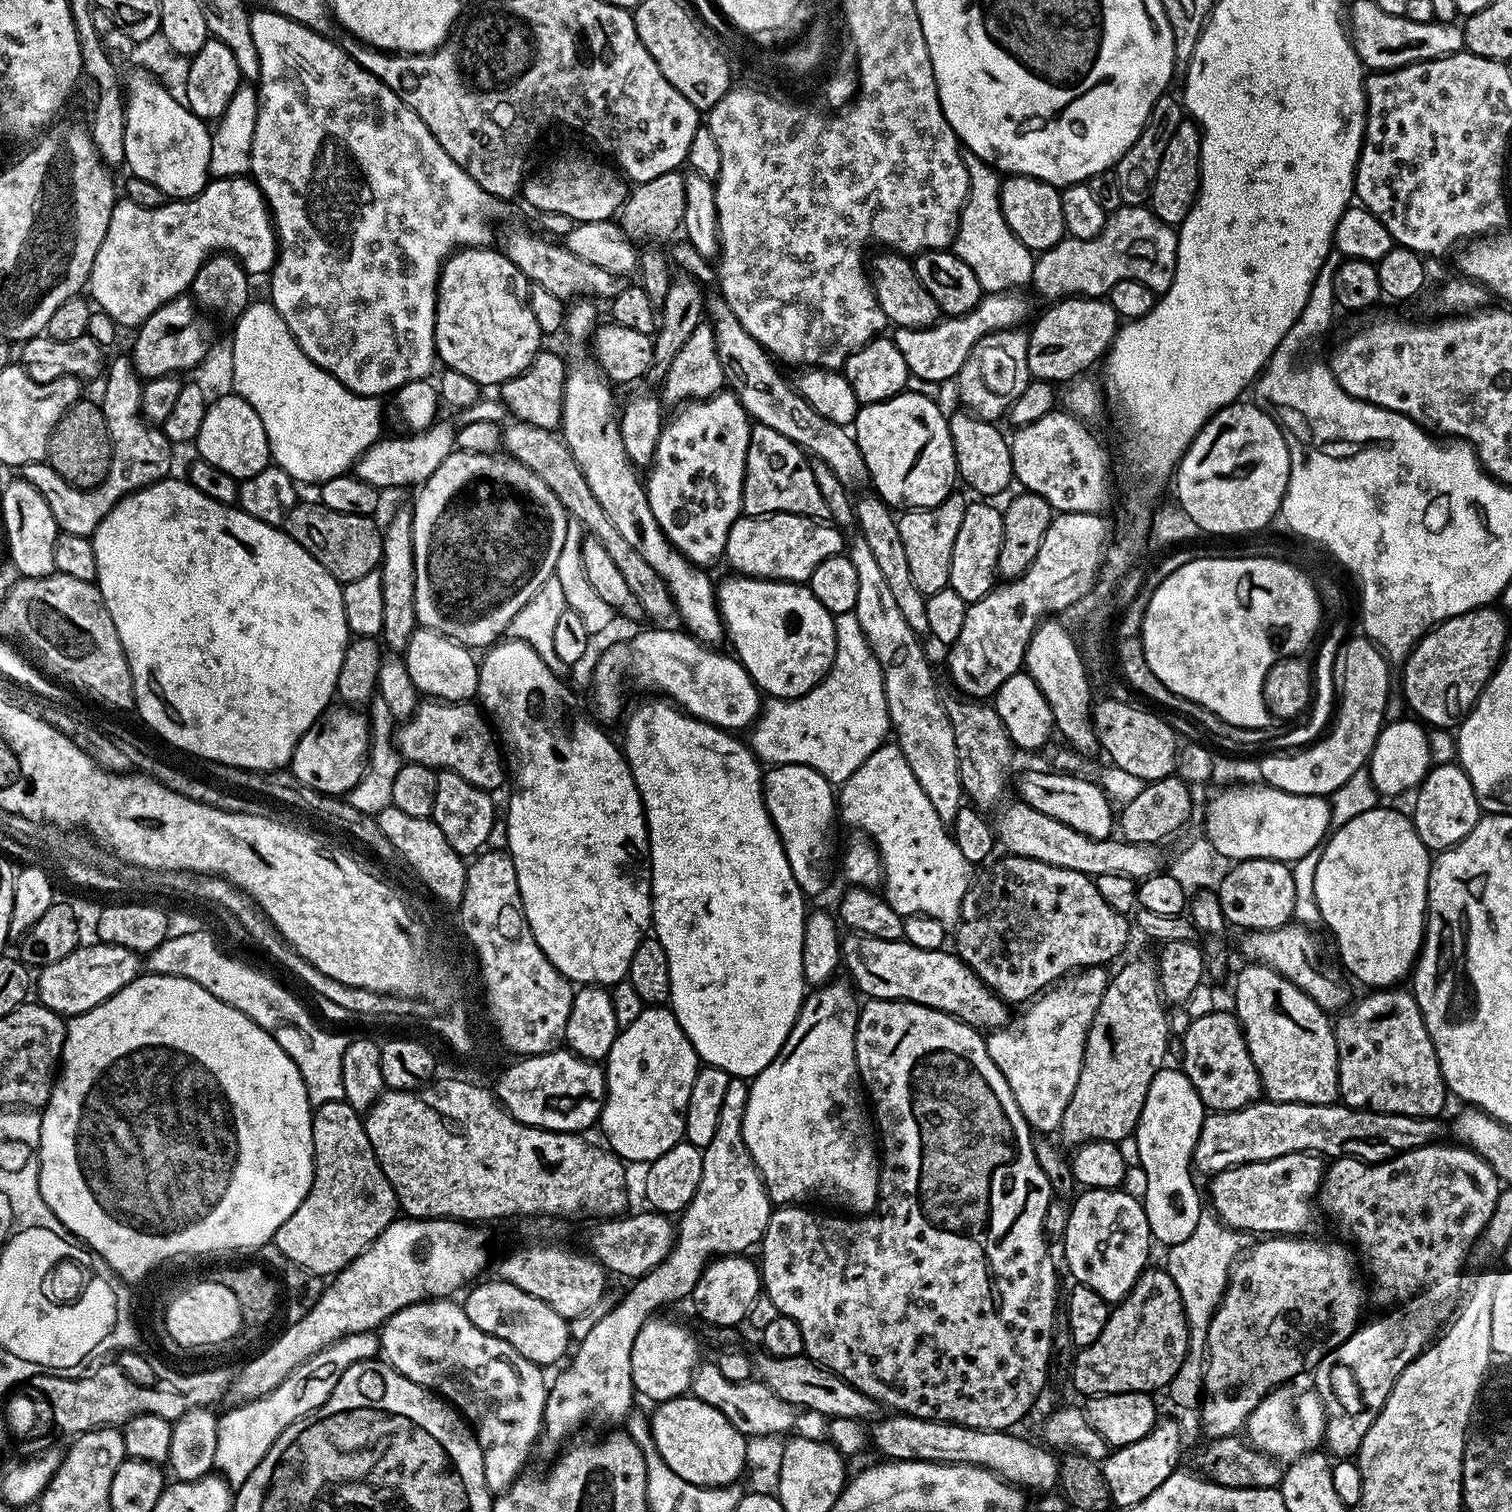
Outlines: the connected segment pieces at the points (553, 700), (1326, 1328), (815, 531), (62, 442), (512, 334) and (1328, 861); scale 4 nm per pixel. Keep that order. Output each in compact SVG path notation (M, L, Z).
M504 638L491 645L483 653L483 656L479 661L479 703L482 705L483 711L490 717L491 723L498 729L499 739L505 745L507 745L506 743L512 744L513 750L516 751L516 760L520 763L520 773L516 776L516 789L513 790L512 797L508 800L508 817L506 817L508 846L506 851L511 856L514 870L518 874L518 890L522 894L522 906L526 914L526 922L534 934L534 942L538 942L542 954L546 954L546 958L550 958L552 965L566 979L572 981L573 985L611 986L617 984L627 977L630 958L634 958L634 950L638 950L638 946L646 939L653 927L652 866L648 846L648 823L644 821L644 807L640 801L638 786L634 782L628 761L624 759L624 753L618 747L617 741L615 744L599 728L601 725L591 715L588 717L580 709L575 694L566 686L568 684L563 679L555 677L550 672L550 667L542 662L542 658L526 642Z
M1264 1238L1261 1240L1264 1240L1261 1242L1253 1243L1252 1247L1248 1249L1247 1252L1243 1253L1243 1256L1236 1261L1233 1269L1231 1277L1228 1281L1228 1288L1224 1293L1221 1295L1220 1298L1220 1304L1218 1307L1216 1307L1216 1312L1212 1315L1212 1321L1210 1322L1210 1326L1208 1327L1208 1347L1206 1349L1206 1367L1204 1370L1204 1392L1206 1393L1206 1399L1199 1405L1198 1413L1200 1412L1200 1416L1202 1419L1205 1420L1206 1423L1208 1423L1208 1436L1215 1438L1218 1436L1234 1436L1237 1435L1243 1429L1244 1424L1248 1419L1250 1418L1250 1414L1254 1410L1254 1406L1258 1406L1258 1402L1262 1402L1262 1398L1264 1396L1267 1396L1269 1392L1287 1385L1289 1382L1288 1380L1292 1380L1295 1378L1296 1375L1299 1374L1299 1372L1308 1372L1311 1373L1313 1369L1315 1369L1315 1366L1317 1362L1325 1356L1326 1353L1328 1353L1330 1350L1334 1350L1338 1345L1340 1345L1342 1342L1346 1342L1346 1338L1350 1338L1350 1334L1352 1332L1355 1332L1358 1325L1361 1323L1362 1317L1360 1317L1360 1311L1364 1308L1364 1288L1366 1292L1366 1284L1364 1281L1364 1284L1362 1281L1360 1281L1360 1276L1358 1273L1356 1273L1356 1264L1354 1261L1352 1261L1352 1256L1350 1253L1347 1252L1349 1249L1345 1247L1343 1243L1340 1244L1322 1244L1318 1240L1312 1240L1316 1238Z
M774 512L763 516L741 515L730 526L723 559L728 560L733 573L741 576L804 584L811 581L814 570L822 561L845 551L846 539L843 534L839 527L831 523L789 512Z
M81 398L76 401L74 406L70 406L70 410L66 410L66 414L60 419L58 426L54 426L54 430L50 434L46 462L75 488L97 488L102 482L102 478L106 478L112 465L112 439L108 433L108 423L104 412L95 399L92 401Z
M495 247L461 248L440 269L434 338L444 368L458 370L481 386L499 386L522 374L541 351L542 333L528 305L530 281Z
M1377 806L1366 810L1366 814L1358 814L1358 818L1350 818L1350 822L1339 825L1327 837L1326 843L1320 852L1320 861L1314 874L1314 898L1318 902L1318 910L1323 927L1328 927L1332 931L1332 936L1336 939L1336 948L1340 951L1339 963L1342 965L1345 973L1357 976L1367 987L1372 990L1390 988L1401 983L1400 980L1409 975L1416 966L1416 959L1420 956L1420 950L1424 946L1424 925L1428 915L1428 875L1432 869L1433 857L1430 855L1430 849L1424 845L1422 838L1418 838L1416 828L1411 819L1400 812L1395 812L1392 808L1383 808Z

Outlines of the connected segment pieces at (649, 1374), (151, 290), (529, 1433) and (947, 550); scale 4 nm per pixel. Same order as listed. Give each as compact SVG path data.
M650 1318L638 1330L638 1338L632 1343L630 1366L632 1367L632 1387L651 1402L672 1400L685 1395L691 1389L692 1377L701 1363L701 1341L688 1328L675 1324L672 1320Z
M221 176L209 179L203 190L189 200L173 199L159 208L136 205L127 198L121 199L110 214L110 226L98 254L94 258L92 276L87 287L92 288L91 299L99 311L110 314L121 328L135 329L143 320L150 318L175 296L185 295L194 282L194 274L217 252L226 252L236 257L249 277L256 278L271 273L276 265L276 230L268 203L256 181L244 176Z
M429 1298L423 1300L421 1304L411 1304L402 1310L398 1310L379 1329L380 1351L383 1359L394 1371L401 1372L406 1378L410 1378L410 1382L414 1382L418 1386L422 1386L447 1400L468 1421L472 1431L476 1433L476 1441L482 1450L482 1466L486 1474L488 1491L493 1494L499 1494L505 1492L525 1471L524 1463L527 1462L528 1455L531 1454L532 1447L536 1444L536 1439L541 1439L542 1429L544 1427L544 1407L548 1401L548 1384L546 1383L546 1379L544 1380L543 1374L540 1373L543 1372L541 1365L522 1358L522 1354L518 1354L518 1350L514 1350L514 1346L510 1346L510 1342L506 1342L502 1338L494 1338L490 1334L478 1330L478 1326L474 1326L474 1322L470 1322L470 1318L466 1318L463 1307L457 1301L455 1304L454 1301L455 1299L452 1298Z
M959 494L947 496L933 508L913 508L899 513L896 525L902 534L902 547L910 565L910 578L914 586L925 598L938 594L938 590L948 587L950 578L950 558L954 554L954 538L958 538L958 526L966 518L969 501Z

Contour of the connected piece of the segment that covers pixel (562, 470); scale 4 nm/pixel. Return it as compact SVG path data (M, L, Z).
M514 420L501 429L501 447L512 459L516 459L526 465L528 469L534 470L534 474L538 475L538 478L541 478L542 482L554 491L554 496L567 510L569 518L578 520L593 539L600 541L610 558L613 559L613 563L617 564L617 569L621 571L626 586L629 586L630 592L638 598L647 619L650 618L652 620L650 622L657 627L675 629L679 625L679 616L665 580L660 578L654 568L615 529L610 518L607 518L602 506L594 498L593 491L590 490L589 483L586 482L577 460L573 458L572 452L569 451L563 439L556 432L542 430L541 427L530 426L529 423Z

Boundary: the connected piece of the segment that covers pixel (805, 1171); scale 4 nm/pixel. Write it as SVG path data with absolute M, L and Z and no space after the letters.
M829 982L823 988L809 991L805 995L804 1002L800 1006L800 1012L796 1015L796 1021L782 1046L782 1050L772 1059L770 1066L763 1068L751 1081L748 1101L746 1102L746 1114L742 1118L742 1138L754 1158L756 1169L760 1171L760 1176L764 1179L764 1189L768 1192L768 1198L773 1205L800 1206L808 1202L811 1196L824 1196L826 1203L837 1204L838 1207L845 1208L845 1210L840 1209L845 1213L871 1214L876 1209L876 1201L880 1199L880 1162L878 1159L878 1136L874 1131L874 1120L870 1115L869 1105L866 1103L866 1093L860 1083L860 1071L856 1069L857 993L847 983L845 983L846 985L836 983Z

